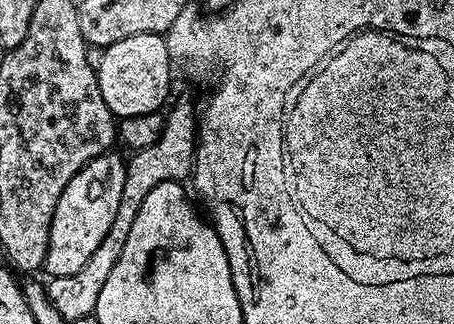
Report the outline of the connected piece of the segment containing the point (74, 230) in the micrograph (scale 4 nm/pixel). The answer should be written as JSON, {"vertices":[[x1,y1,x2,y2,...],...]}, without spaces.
{"vertices":[[108,151,69,179,69,187,61,191,61,199,57,199,51,225,47,228,47,250,42,272,47,273,48,278,77,275,77,271,89,263,117,215,126,170,124,158,119,158,115,151]]}

